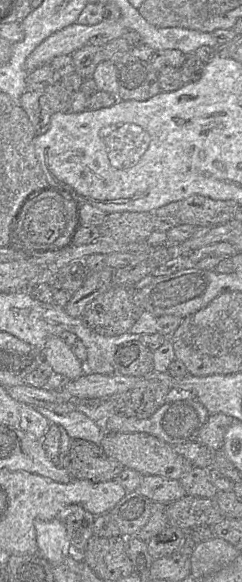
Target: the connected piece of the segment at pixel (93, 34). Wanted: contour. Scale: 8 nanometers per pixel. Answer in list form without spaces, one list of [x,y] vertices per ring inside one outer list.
[[[102,20],[96,25],[74,23],[55,32],[39,44],[27,57],[25,68],[28,72],[48,64],[61,55],[72,55],[84,46],[104,46],[122,37],[127,31],[121,20]]]

